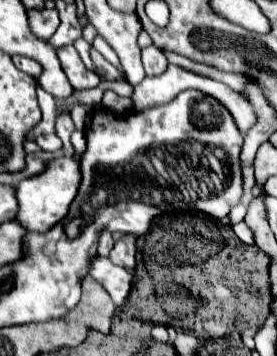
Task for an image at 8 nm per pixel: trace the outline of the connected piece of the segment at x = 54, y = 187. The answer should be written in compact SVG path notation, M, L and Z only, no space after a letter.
M57 157L49 161L45 171L41 171L39 175L27 177L17 185L17 199L19 199L17 221L27 231L47 231L69 213L69 205L73 203L73 197L77 195L79 185L81 185L81 171L79 171L77 159Z

